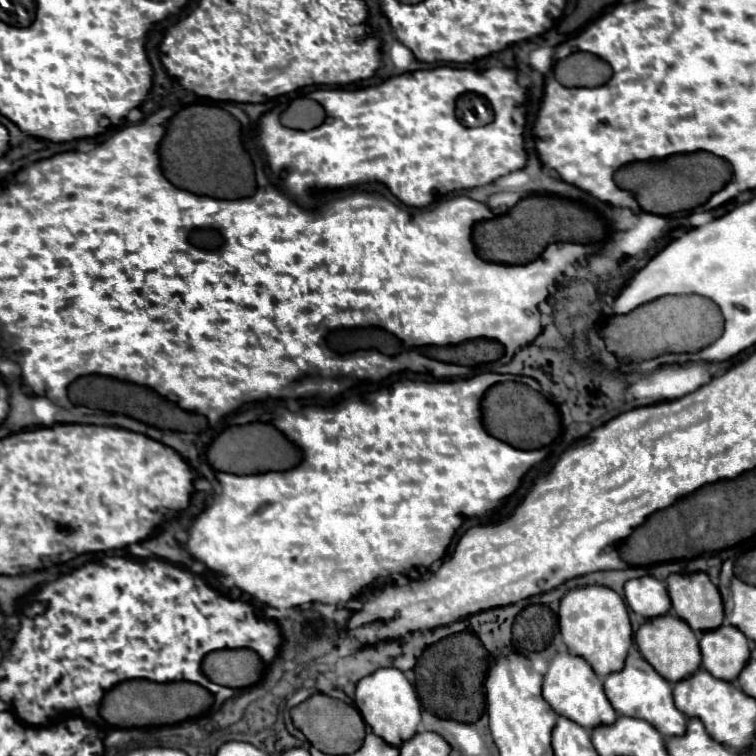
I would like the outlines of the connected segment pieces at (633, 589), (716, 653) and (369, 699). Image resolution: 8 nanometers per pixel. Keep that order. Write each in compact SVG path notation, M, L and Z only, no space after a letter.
M653 576L629 580L625 584L625 600L631 610L643 618L657 618L671 610L671 600L665 584Z
M723 624L719 630L705 632L699 646L703 654L703 668L725 682L733 682L751 656L747 636L729 624Z
M379 668L377 672L359 680L357 692L355 692L355 704L363 720L371 726L373 734L383 738L391 746L401 746L403 742L407 742L417 734L419 722L421 722L419 700L409 680L397 668Z

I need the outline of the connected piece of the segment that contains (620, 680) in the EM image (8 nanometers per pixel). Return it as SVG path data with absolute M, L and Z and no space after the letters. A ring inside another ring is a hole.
M627 656L623 670L613 672L605 678L605 694L611 702L611 706L617 710L617 714L641 718L647 720L651 726L655 726L665 738L671 736L683 736L687 730L687 718L683 712L679 712L673 704L673 684L667 682L663 676L659 676L651 664L647 664L643 658Z

